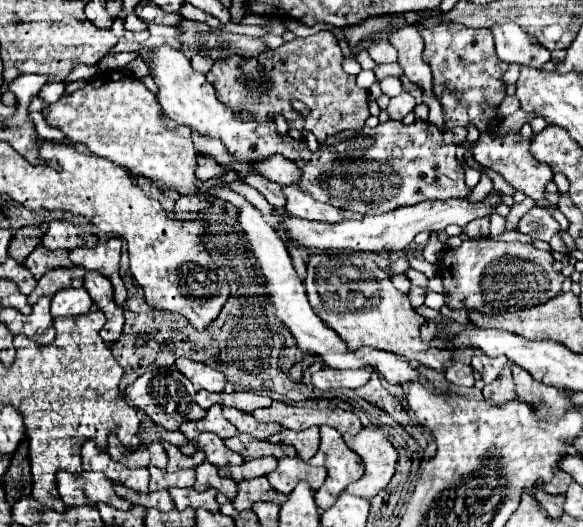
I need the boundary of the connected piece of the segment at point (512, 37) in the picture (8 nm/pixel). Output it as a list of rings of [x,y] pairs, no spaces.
[[[516,23],[494,25],[492,35],[496,41],[496,53],[506,63],[542,67],[550,61],[550,51],[542,45],[532,43],[528,33],[524,33]]]

